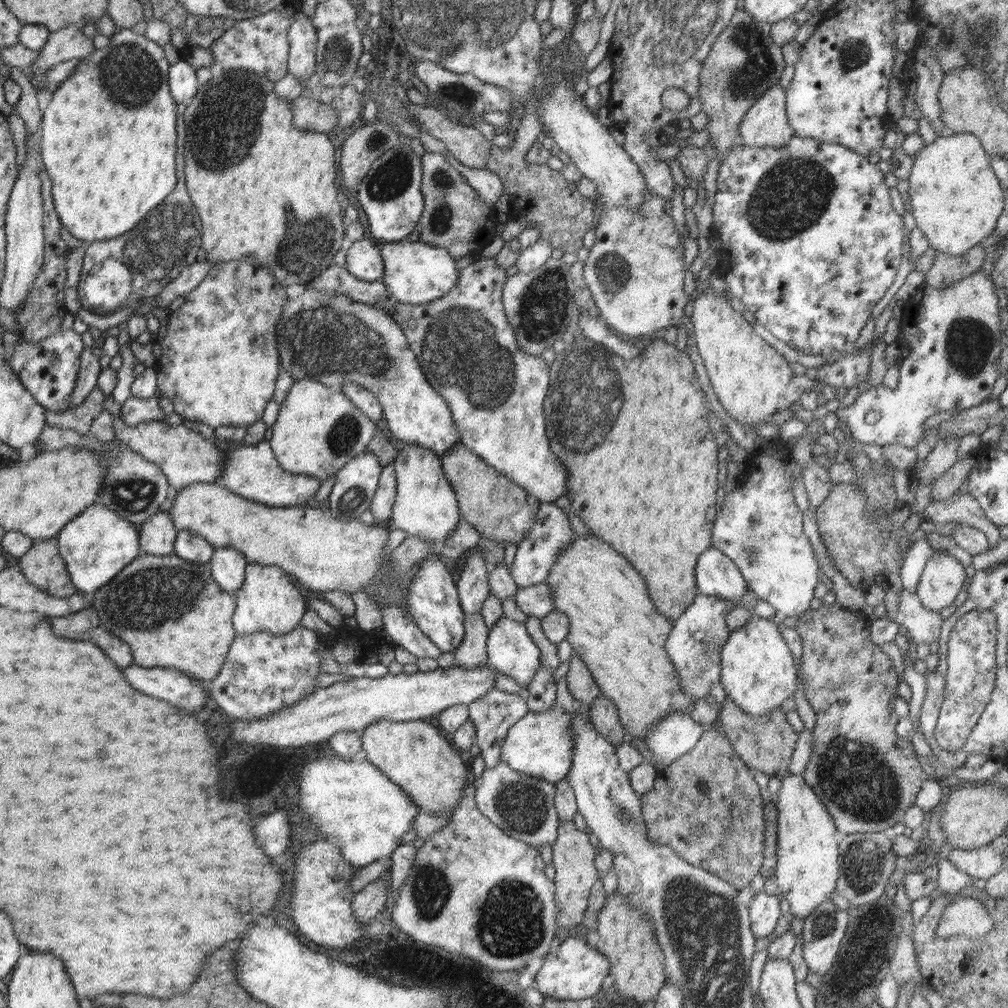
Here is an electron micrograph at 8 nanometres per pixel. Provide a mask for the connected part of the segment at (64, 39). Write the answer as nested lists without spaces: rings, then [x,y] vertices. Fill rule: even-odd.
[[[68,26],[68,28],[62,28],[62,30],[56,30],[56,32],[50,33],[46,44],[39,50],[39,55],[36,57],[34,64],[28,66],[31,73],[34,74],[33,77],[38,79],[41,84],[39,88],[36,88],[36,90],[38,90],[37,92],[45,92],[45,90],[47,90],[47,86],[45,86],[43,80],[45,79],[46,71],[50,67],[58,64],[58,62],[66,62],[74,58],[82,59],[86,55],[89,55],[94,49],[93,40],[84,36],[83,32],[78,30],[76,26]]]

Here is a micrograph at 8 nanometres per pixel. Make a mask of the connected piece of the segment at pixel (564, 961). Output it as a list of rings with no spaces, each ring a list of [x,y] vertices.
[[[562,938],[559,950],[554,954],[548,953],[541,962],[536,972],[535,986],[544,997],[580,1002],[602,990],[602,980],[608,976],[609,969],[608,960],[597,950],[592,950],[584,938]]]

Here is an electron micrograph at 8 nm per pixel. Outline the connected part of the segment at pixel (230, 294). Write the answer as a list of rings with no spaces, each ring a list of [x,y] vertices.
[[[228,261],[214,263],[212,268],[205,273],[204,280],[202,280],[194,290],[191,290],[184,296],[185,301],[182,303],[182,306],[172,311],[166,324],[164,337],[160,338],[158,336],[158,338],[154,340],[154,342],[159,340],[162,348],[160,356],[154,359],[155,363],[152,366],[157,374],[158,394],[155,394],[156,398],[168,398],[170,402],[173,402],[174,412],[176,412],[176,414],[180,414],[180,416],[186,419],[202,422],[202,424],[212,426],[212,428],[228,425],[234,425],[236,427],[244,426],[248,428],[257,420],[262,419],[266,404],[273,398],[274,383],[276,382],[278,371],[281,368],[276,346],[276,325],[280,320],[281,312],[291,292],[291,290],[282,286],[282,283],[279,283],[270,271],[252,266],[248,264],[248,262]]]

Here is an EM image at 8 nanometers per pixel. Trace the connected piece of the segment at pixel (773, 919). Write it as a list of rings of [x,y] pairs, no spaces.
[[[764,891],[756,893],[749,901],[750,926],[756,940],[774,933],[782,914],[779,901],[779,895],[768,895]]]

